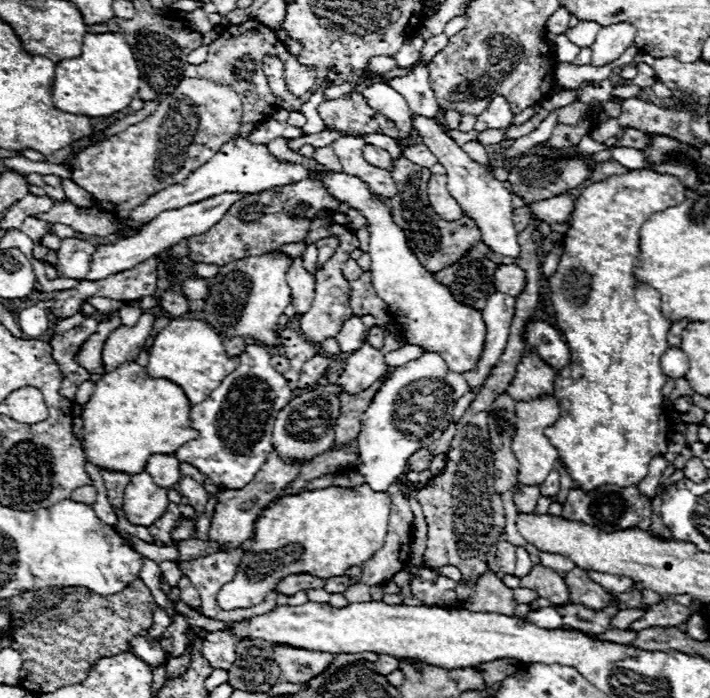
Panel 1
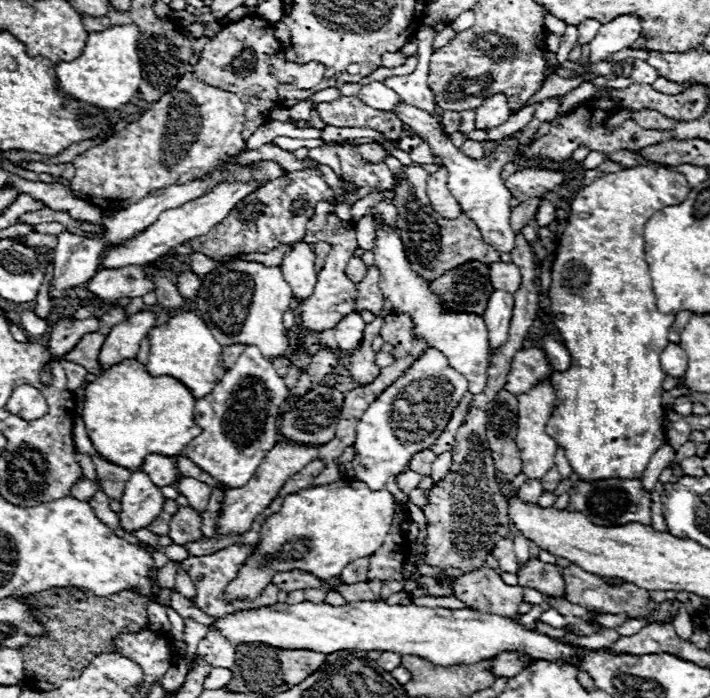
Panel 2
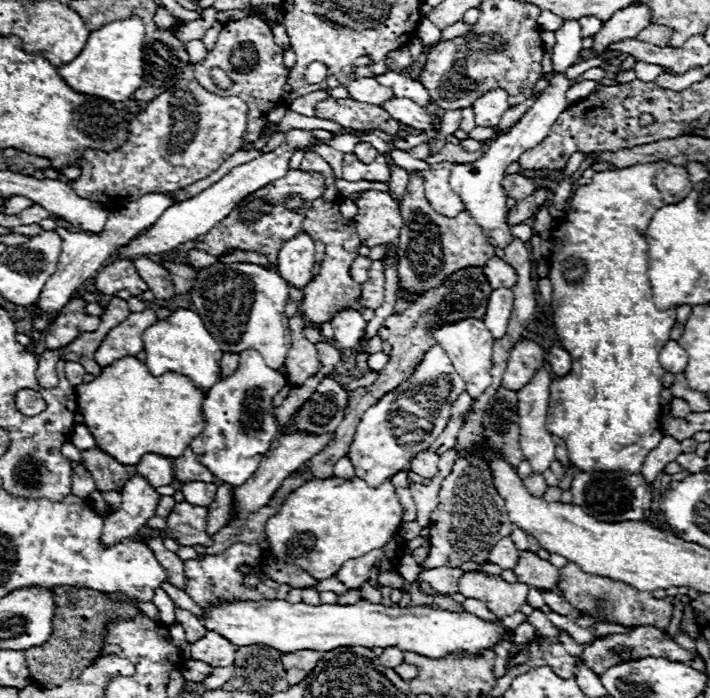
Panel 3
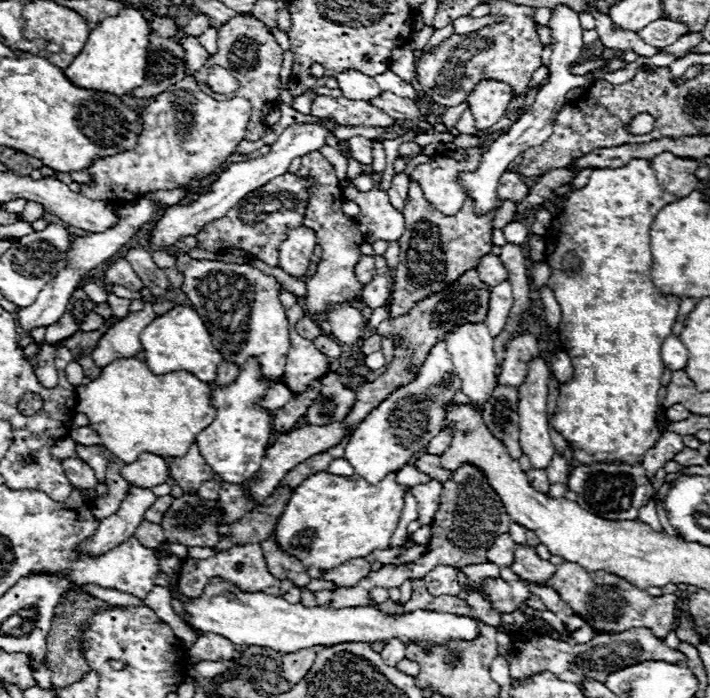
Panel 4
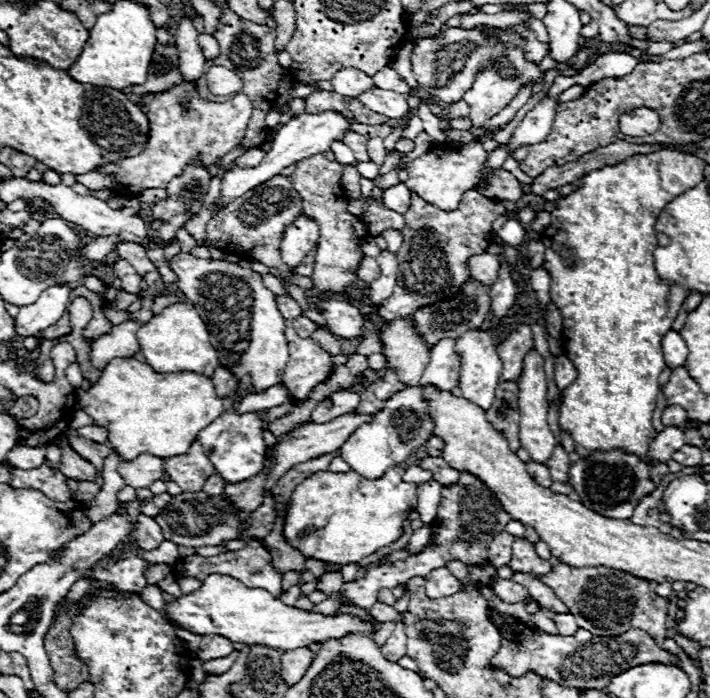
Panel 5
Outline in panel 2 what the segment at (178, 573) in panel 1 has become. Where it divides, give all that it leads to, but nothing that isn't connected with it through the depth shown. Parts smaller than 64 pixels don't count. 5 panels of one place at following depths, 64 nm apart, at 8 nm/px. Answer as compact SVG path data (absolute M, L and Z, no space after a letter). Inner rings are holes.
M172 562L164 564L162 568L158 568L156 578L158 578L158 584L160 584L162 588L174 588L174 580L176 580L176 566L174 566Z

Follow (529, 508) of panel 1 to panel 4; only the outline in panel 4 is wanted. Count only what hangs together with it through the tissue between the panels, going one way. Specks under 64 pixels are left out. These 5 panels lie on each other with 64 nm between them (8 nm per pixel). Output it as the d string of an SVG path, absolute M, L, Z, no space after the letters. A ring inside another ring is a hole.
M530 468L530 470L526 472L526 476L528 476L528 482L530 482L538 492L548 492L550 482L548 482L546 470L534 470L534 468Z

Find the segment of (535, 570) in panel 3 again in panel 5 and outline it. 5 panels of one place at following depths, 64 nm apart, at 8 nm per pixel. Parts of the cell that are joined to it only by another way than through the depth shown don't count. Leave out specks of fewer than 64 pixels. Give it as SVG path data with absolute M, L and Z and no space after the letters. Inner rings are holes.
M516 538L512 544L512 560L510 560L510 568L514 572L524 572L530 576L542 576L548 574L552 570L552 564L548 560L540 560L538 554L534 552L534 544L530 544L528 540L520 540Z

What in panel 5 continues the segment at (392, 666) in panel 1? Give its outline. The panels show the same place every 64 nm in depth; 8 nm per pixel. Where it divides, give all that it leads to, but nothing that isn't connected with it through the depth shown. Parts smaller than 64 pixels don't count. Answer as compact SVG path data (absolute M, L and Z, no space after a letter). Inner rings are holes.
M398 624L396 630L392 632L392 636L386 640L386 644L382 646L382 654L384 654L384 658L388 658L392 662L406 656L406 634L404 634L402 624Z

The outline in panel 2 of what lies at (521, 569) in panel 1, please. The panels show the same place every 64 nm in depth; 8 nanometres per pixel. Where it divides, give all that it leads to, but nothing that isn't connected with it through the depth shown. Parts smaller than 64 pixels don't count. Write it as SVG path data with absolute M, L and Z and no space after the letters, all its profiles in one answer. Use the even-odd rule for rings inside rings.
M522 534L514 540L514 552L516 552L516 558L518 558L518 566L522 568L522 566L530 560L530 554L528 554L528 540L526 540Z

